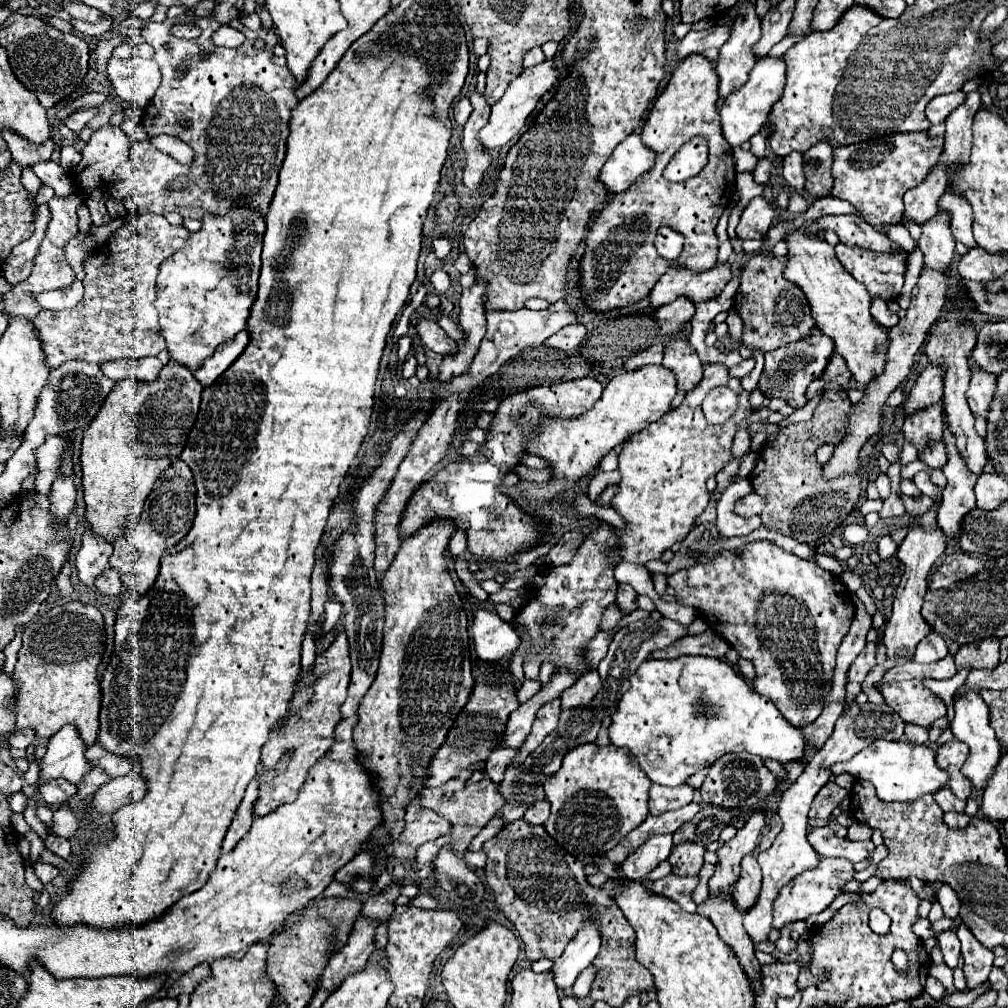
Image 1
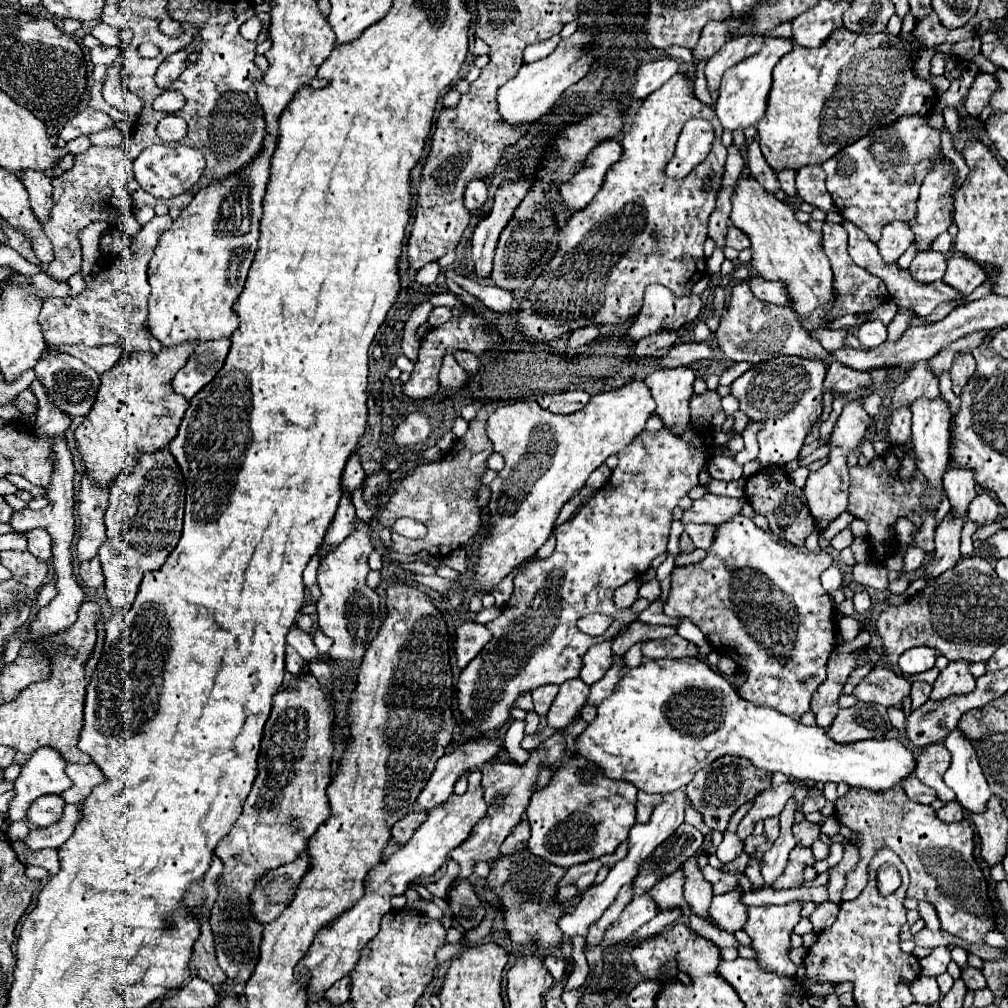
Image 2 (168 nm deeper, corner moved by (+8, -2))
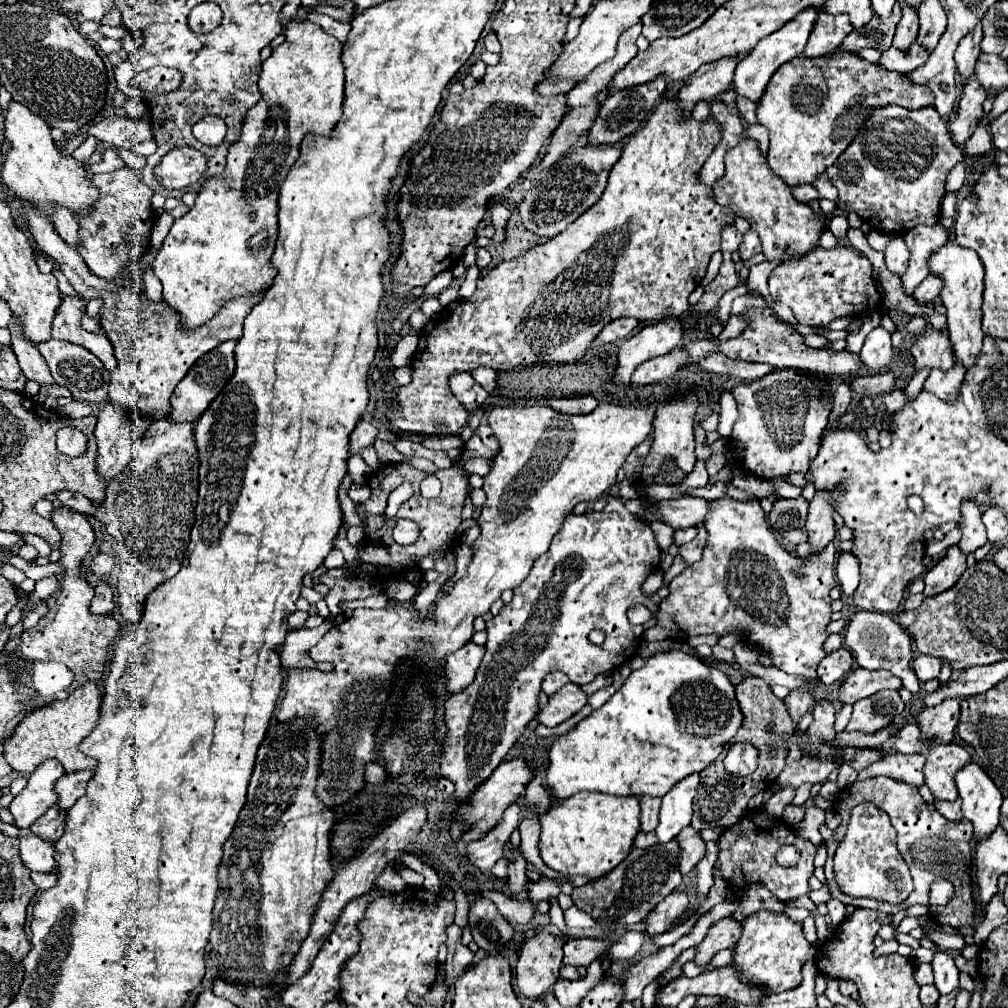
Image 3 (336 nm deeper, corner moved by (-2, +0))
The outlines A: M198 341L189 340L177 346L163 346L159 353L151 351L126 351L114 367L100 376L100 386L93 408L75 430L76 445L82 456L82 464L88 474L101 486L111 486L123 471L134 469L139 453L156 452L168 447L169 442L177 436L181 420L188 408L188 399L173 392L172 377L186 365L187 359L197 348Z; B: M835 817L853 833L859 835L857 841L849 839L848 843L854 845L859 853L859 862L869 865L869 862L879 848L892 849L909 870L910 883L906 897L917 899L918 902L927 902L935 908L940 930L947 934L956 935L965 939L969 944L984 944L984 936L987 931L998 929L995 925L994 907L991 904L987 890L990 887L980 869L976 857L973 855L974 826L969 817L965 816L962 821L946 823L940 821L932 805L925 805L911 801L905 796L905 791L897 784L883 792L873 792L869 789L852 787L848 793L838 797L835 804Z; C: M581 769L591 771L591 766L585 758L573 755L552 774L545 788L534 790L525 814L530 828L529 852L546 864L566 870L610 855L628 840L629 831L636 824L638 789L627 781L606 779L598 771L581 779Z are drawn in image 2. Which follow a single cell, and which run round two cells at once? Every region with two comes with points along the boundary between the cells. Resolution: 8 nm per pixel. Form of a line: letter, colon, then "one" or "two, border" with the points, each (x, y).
A: one
B: one
C: one

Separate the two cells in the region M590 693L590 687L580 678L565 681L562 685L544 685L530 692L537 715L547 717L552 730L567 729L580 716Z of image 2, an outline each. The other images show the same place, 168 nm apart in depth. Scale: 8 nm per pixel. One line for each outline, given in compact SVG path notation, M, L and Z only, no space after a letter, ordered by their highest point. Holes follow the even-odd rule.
M580 678L565 681L559 686L559 692L546 713L547 726L552 730L567 729L580 716L590 693L590 687Z
M544 685L537 687L533 692L530 692L532 701L534 703L534 711L537 715L545 716L555 700L555 696L559 692L560 685Z

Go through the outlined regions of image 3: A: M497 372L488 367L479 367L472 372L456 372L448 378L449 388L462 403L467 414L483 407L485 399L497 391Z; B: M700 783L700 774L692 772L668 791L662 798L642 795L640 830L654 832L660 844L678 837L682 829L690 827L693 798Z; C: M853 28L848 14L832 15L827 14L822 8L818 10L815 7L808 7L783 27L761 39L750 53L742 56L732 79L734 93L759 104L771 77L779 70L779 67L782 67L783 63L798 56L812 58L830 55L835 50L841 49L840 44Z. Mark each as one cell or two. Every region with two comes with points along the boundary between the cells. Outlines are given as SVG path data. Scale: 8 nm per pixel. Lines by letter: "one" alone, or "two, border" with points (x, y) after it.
A: two, border (471, 372), (470, 374), (490, 395)
B: two, border (662, 798), (658, 822), (654, 831)
C: two, border (818, 10), (807, 37), (807, 42), (801, 53), (802, 55)

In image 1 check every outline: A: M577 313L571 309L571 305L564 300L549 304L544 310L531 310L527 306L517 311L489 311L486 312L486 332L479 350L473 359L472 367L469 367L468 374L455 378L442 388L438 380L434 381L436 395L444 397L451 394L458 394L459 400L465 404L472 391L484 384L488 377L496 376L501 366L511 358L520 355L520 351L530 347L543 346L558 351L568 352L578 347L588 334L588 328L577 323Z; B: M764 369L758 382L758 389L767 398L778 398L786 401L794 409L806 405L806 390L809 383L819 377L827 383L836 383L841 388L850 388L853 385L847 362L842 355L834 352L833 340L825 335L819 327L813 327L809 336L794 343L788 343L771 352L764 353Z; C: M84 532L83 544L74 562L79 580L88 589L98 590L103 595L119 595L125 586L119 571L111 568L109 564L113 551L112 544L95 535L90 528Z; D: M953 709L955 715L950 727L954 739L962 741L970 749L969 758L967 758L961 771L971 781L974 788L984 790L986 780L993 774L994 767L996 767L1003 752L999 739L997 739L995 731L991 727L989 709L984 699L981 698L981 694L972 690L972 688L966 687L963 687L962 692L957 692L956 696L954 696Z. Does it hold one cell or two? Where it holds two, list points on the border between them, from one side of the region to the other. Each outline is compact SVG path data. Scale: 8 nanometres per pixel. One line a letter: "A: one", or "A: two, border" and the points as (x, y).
A: two, border (576, 323), (563, 326), (541, 343)
B: two, border (834, 352), (829, 357), (820, 376)
C: two, border (112, 568), (107, 569), (95, 581), (97, 589)
D: one

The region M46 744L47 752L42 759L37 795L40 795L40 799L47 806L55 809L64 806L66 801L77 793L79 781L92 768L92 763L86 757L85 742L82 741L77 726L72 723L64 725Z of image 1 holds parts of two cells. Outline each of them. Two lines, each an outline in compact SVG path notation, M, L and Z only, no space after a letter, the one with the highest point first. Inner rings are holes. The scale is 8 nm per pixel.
M72 723L64 725L46 744L47 752L42 759L39 781L62 778L77 786L92 768L77 726Z
M62 778L45 780L40 782L37 788L37 795L52 809L64 806L66 801L77 793L77 786Z

